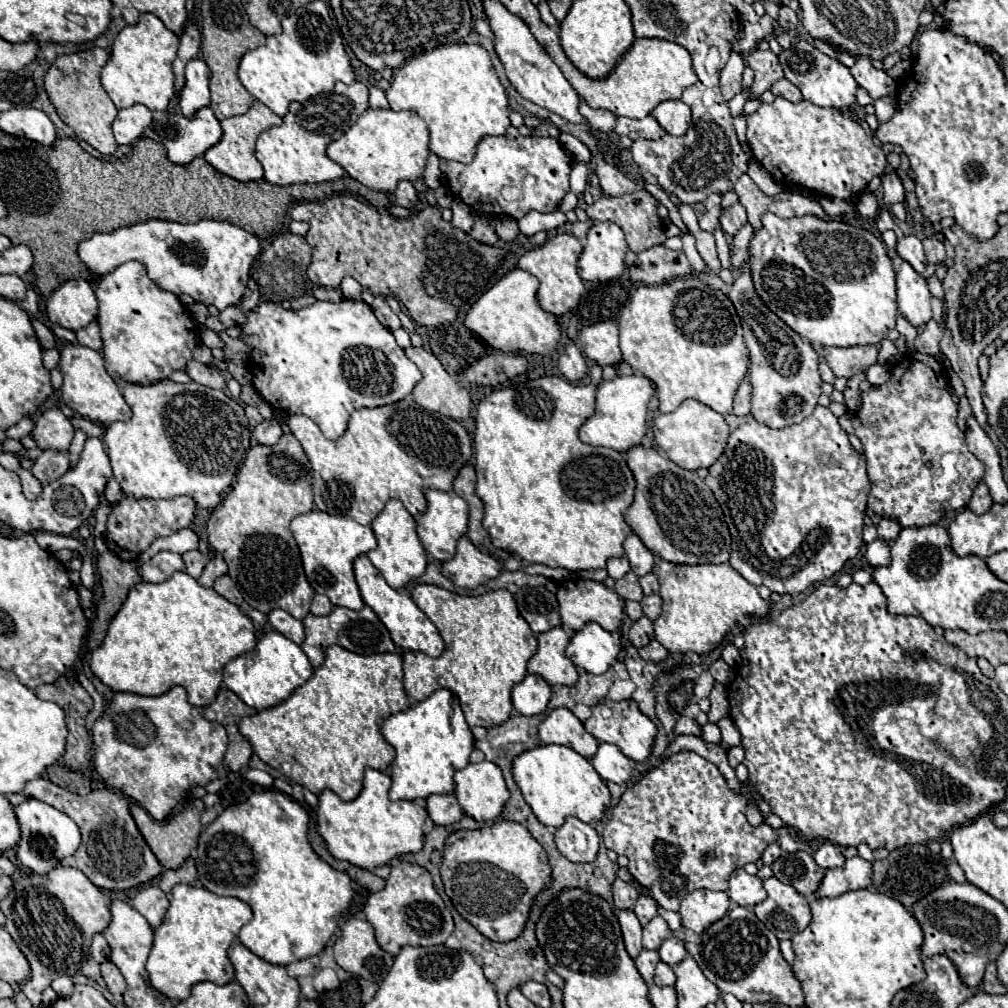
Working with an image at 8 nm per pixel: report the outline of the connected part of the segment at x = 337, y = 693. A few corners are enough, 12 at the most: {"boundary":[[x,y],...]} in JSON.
{"boundary":[[341,646],[247,716],[253,752],[313,794],[361,792],[409,708],[401,654]]}

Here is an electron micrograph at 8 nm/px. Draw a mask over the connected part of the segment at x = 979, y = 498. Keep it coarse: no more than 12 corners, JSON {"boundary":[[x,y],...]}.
{"boundary":[[979,482],[969,510],[985,514],[993,506],[987,486]]}

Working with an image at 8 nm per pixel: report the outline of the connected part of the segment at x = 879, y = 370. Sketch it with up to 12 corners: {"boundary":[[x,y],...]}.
{"boundary":[[871,366],[867,380],[881,384],[889,378],[889,366]]}

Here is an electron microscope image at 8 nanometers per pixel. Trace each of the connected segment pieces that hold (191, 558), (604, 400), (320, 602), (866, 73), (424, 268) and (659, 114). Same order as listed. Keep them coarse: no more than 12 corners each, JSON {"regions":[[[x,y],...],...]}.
{"regions":[[[199,550],[183,554],[185,574],[199,578],[209,558]],[[641,374],[597,386],[579,428],[591,446],[641,444],[653,384]],[[315,594],[311,614],[327,616],[333,604],[327,596]],[[857,58],[853,78],[873,100],[895,92],[895,80]],[[301,202],[313,284],[349,274],[421,326],[453,322],[505,250],[425,206]],[[665,100],[651,116],[667,134],[683,136],[691,110],[681,100]]]}

